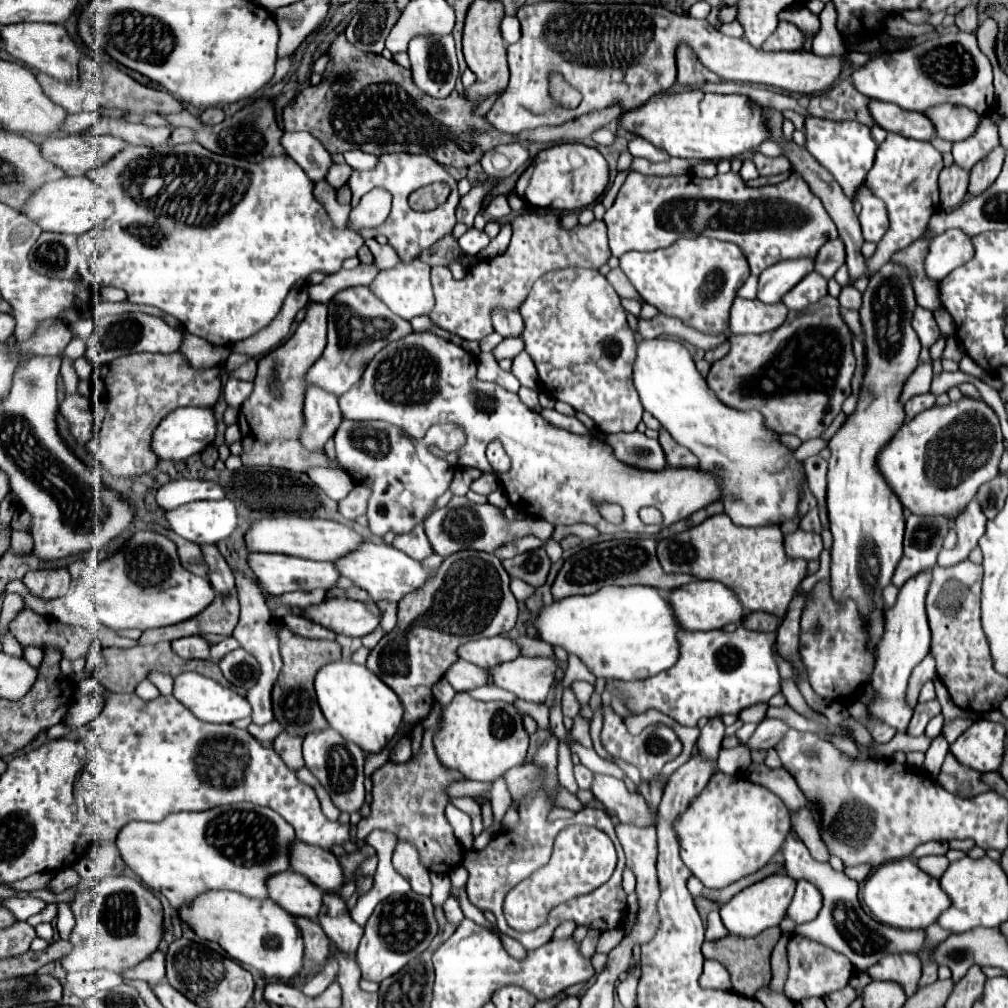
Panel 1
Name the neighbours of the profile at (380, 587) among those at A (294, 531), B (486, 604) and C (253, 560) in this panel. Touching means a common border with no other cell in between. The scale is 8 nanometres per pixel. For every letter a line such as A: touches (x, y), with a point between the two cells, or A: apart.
A: touches (349, 552)
B: touches (416, 588)
C: touches (336, 568)

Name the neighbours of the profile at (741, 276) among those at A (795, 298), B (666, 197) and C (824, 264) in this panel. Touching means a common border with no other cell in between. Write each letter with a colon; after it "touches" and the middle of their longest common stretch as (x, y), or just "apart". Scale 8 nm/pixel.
A: apart
B: touches (730, 242)
C: apart

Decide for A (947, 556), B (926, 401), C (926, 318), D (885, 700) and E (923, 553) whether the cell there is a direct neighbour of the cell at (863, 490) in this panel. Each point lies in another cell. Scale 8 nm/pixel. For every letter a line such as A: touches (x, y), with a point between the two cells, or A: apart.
A: apart
B: touches (905, 412)
C: touches (914, 329)
D: touches (883, 628)
E: touches (902, 551)

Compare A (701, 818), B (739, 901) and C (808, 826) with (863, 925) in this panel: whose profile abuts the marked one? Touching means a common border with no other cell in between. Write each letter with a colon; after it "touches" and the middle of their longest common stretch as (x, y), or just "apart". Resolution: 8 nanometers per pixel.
A: touches (785, 840)
B: touches (790, 876)
C: touches (810, 853)

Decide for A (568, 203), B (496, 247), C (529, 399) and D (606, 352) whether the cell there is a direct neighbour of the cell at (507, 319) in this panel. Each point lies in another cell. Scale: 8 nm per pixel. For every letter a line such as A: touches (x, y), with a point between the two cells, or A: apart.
A: apart
B: apart
C: apart
D: touches (523, 321)

